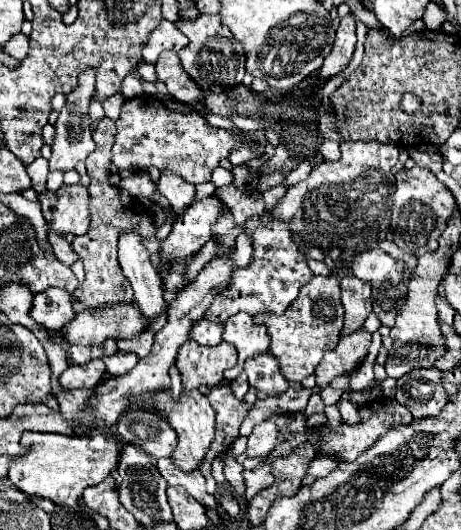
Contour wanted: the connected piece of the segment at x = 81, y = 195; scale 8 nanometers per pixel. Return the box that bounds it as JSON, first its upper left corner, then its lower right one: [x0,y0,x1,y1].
[39,183,89,235]

